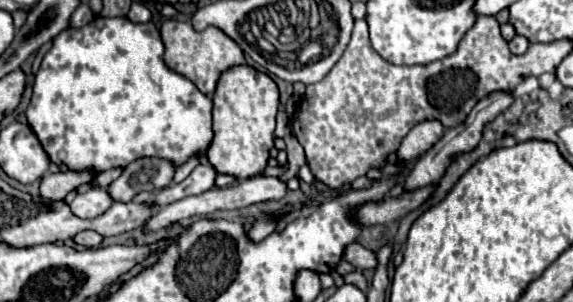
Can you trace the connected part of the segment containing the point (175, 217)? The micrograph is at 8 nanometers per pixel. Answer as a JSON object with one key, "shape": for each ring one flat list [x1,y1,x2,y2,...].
{"shape":[[264,175,246,179,246,181,238,181,238,183,234,183,232,187,224,187,224,189,212,187,210,191,204,191,202,195,186,197,186,199,180,199,180,201,176,201,176,203,170,203,170,205,166,205,166,207,156,207,156,209,152,211,152,215,150,215,150,219,144,223,144,231,146,231,146,233,160,231,160,229,166,229,166,227,172,225,172,223,178,223,180,219,194,217,194,215,200,215,200,217,202,217,202,215,214,213,216,209,240,209,240,207,248,207,248,205,260,203,260,201,278,201,278,199,282,199,286,193,288,193,288,187,286,187,286,183,284,183,280,177,264,177]]}

